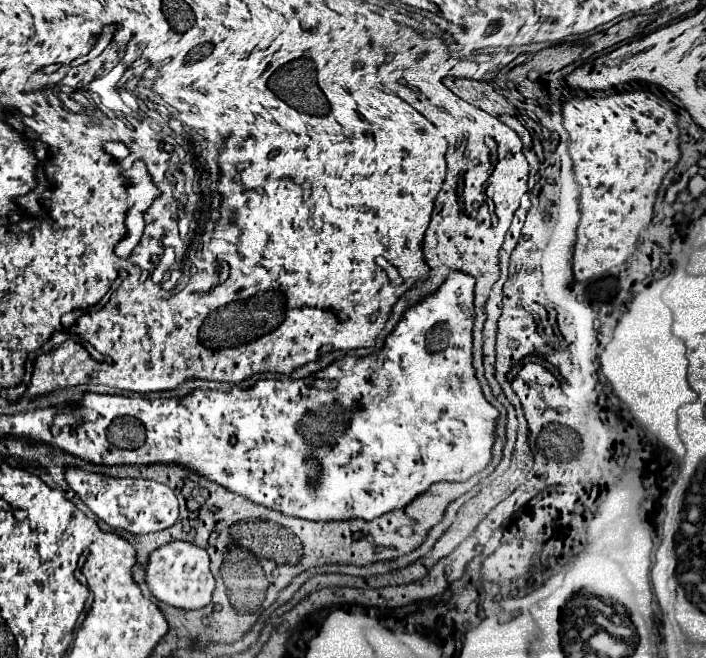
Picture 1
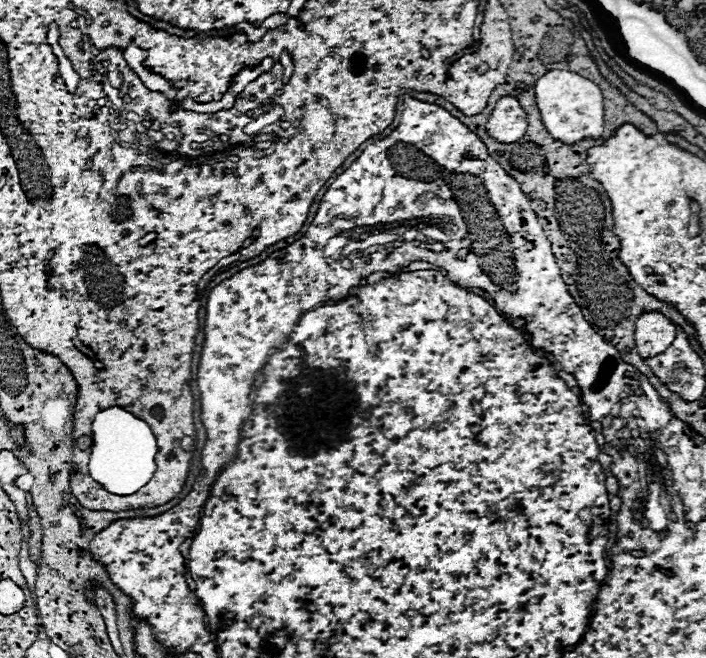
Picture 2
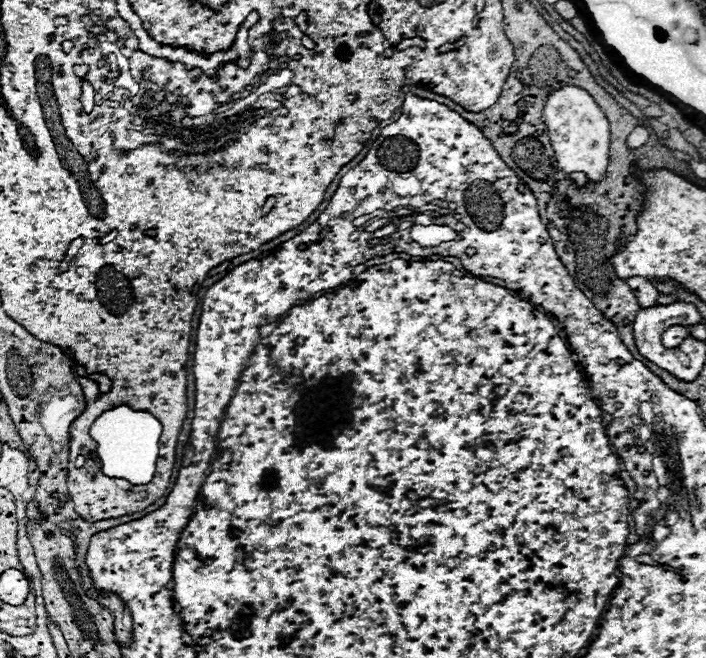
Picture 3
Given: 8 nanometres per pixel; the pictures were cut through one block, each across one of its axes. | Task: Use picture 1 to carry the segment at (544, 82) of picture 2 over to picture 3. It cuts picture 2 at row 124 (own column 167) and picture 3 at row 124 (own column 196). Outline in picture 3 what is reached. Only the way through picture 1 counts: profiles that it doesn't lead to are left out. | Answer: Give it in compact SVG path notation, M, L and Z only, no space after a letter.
M564 86L548 96L544 116L546 130L556 154L556 164L562 172L586 172L592 182L600 182L608 168L610 128L608 118L594 102L594 98L576 86Z

